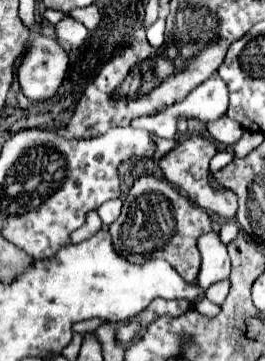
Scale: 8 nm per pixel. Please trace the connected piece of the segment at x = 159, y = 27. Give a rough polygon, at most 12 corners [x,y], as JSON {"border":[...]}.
{"border":[[158,18],[146,29],[154,48],[165,44],[165,19]]}

